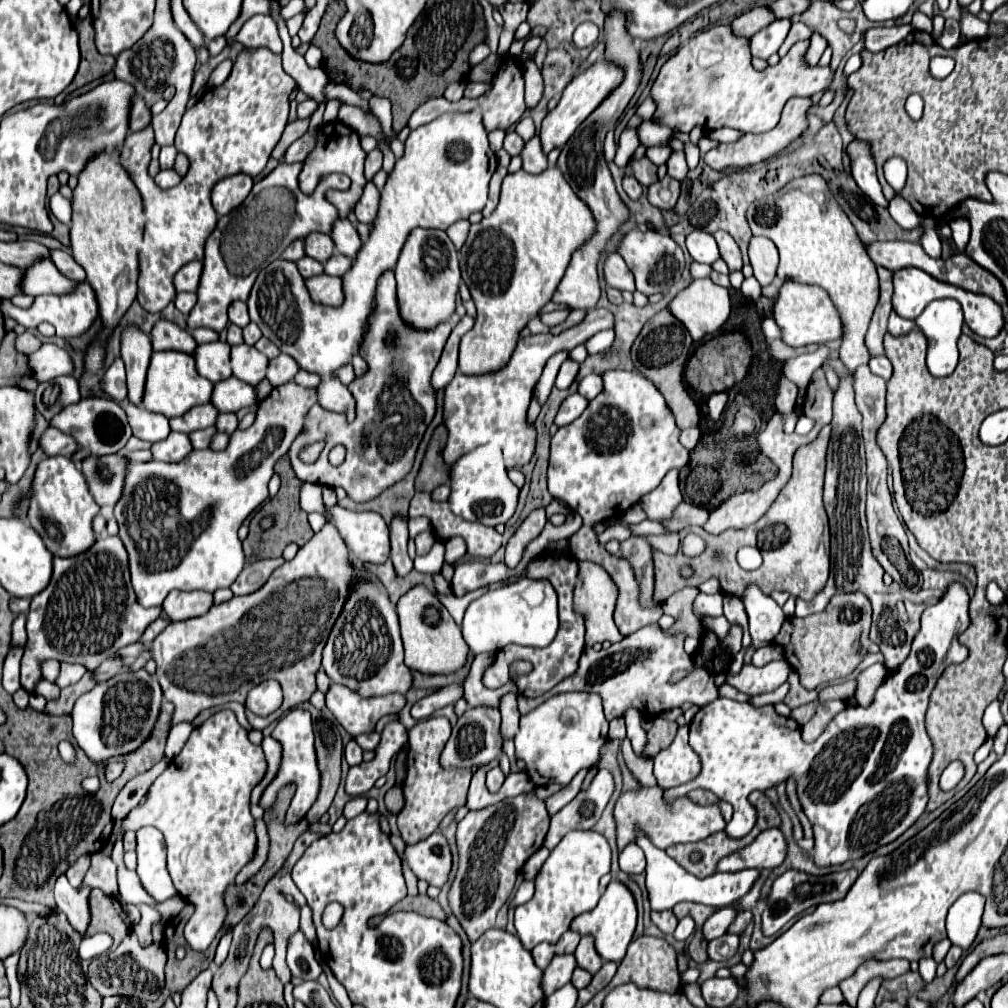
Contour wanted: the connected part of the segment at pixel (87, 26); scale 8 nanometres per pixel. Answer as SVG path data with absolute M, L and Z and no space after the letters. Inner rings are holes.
M77 17L75 21L75 27L77 27L77 33L79 33L79 45L81 45L81 65L79 65L79 71L73 79L73 83L61 93L57 95L55 103L63 103L65 97L83 87L85 83L91 83L103 75L107 75L113 65L115 65L115 57L113 55L101 55L95 47L95 31L93 31L93 23L91 23L91 17Z

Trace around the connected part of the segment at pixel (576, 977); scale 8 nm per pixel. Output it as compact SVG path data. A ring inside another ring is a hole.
M575 969L573 971L573 979L571 979L571 983L573 983L573 987L575 989L583 989L583 987L587 987L589 985L589 981L591 981L591 973L587 973L587 971L583 971L583 969Z

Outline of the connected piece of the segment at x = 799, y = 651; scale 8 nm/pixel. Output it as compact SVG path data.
M859 591L835 595L831 597L823 613L807 615L803 619L791 617L789 623L791 631L787 631L787 637L781 637L779 633L775 637L775 643L779 643L785 649L793 669L799 673L801 685L809 691L817 689L817 685L821 683L847 677L867 653L877 653L879 649L875 643L869 641L871 603Z

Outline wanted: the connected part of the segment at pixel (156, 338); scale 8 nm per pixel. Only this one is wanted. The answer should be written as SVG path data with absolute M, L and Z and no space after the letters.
M159 319L153 325L151 331L151 343L153 343L153 351L183 351L183 353L193 353L197 343L195 339L189 335L189 331L181 329L177 323L167 321L167 319Z

